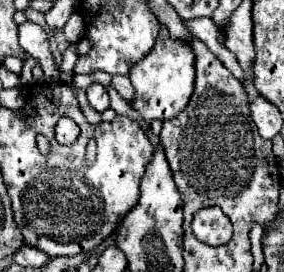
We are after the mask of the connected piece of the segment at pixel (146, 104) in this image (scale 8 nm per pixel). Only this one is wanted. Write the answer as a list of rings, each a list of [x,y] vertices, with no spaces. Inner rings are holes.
[[[161,26],[157,42],[153,46],[153,50],[131,68],[129,74],[133,86],[135,86],[135,110],[147,120],[167,120],[173,118],[175,114],[179,114],[195,88],[195,52],[193,48],[177,38],[171,38],[169,30],[165,26]]]

